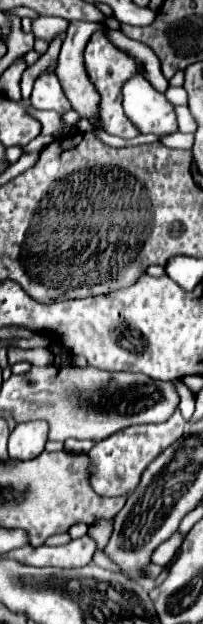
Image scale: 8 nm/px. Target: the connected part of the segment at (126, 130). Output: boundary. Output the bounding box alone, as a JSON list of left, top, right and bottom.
[85,33,139,139]

